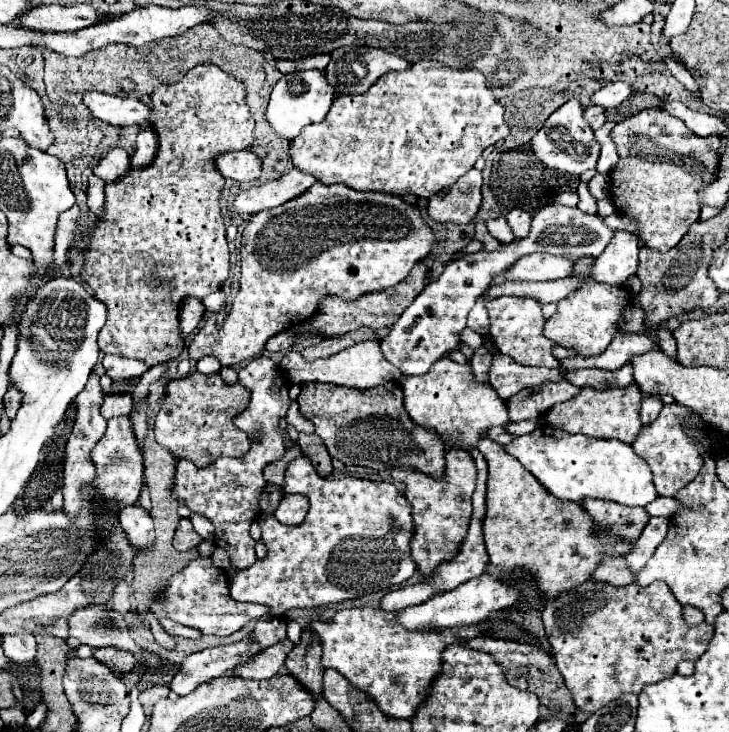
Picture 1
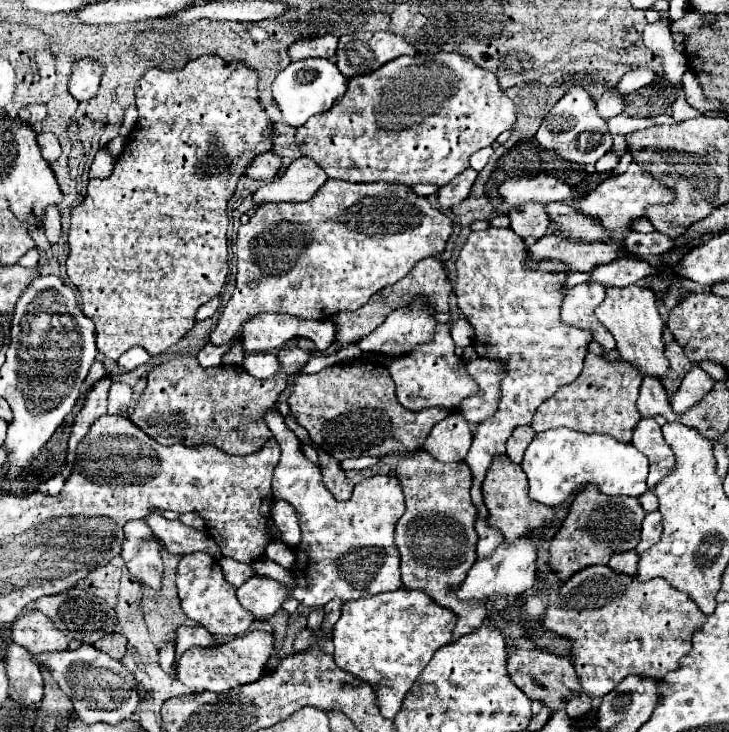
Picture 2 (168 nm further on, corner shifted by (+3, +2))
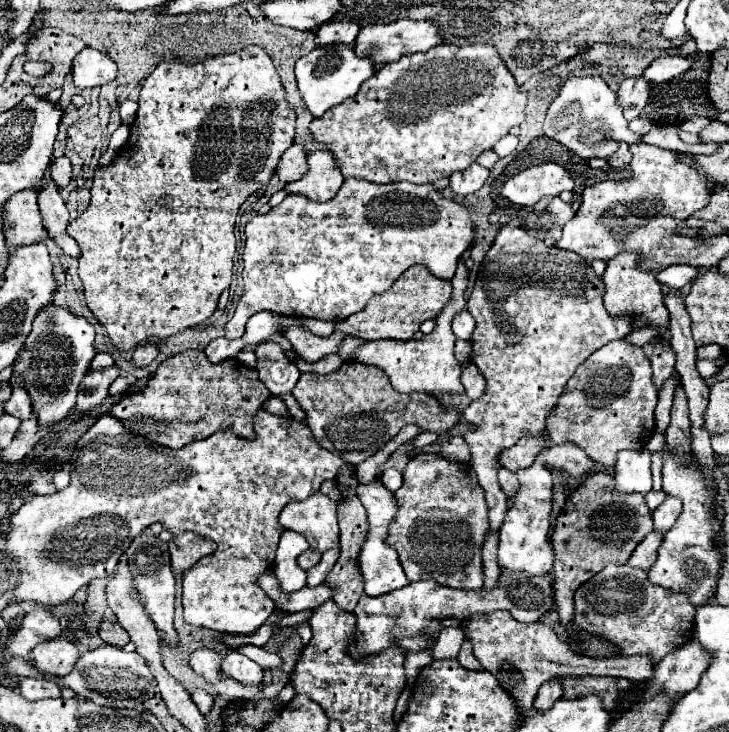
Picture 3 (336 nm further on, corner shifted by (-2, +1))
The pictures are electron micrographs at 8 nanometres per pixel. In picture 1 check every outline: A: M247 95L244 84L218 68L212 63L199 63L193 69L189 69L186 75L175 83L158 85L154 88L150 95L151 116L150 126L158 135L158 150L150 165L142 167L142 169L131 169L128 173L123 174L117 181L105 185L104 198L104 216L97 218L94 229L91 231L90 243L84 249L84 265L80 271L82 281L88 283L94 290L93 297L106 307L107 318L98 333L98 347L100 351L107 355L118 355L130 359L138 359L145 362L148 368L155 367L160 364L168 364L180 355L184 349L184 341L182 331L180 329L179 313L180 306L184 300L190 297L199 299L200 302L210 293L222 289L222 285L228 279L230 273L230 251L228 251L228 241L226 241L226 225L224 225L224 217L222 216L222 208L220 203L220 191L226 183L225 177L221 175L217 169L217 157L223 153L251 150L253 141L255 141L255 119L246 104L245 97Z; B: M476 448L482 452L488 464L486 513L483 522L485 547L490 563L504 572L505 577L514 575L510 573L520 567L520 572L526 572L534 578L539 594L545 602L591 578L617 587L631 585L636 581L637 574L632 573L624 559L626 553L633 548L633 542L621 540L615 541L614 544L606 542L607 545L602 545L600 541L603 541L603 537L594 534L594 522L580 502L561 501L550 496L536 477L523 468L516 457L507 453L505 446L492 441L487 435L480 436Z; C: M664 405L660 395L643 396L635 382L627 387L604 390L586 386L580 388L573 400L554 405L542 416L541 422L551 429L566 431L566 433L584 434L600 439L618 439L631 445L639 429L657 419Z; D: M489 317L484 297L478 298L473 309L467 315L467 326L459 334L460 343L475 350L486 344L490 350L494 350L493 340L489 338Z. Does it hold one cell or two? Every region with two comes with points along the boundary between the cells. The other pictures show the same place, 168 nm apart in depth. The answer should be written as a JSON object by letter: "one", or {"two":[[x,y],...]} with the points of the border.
{"A":"one","B":{"two":[[623,556],[604,557],[594,567],[591,577]]},"C":{"two":[[643,396],[639,409],[639,418],[643,425]]},"D":{"two":[[466,326],[472,328],[482,338],[484,343]]}}

